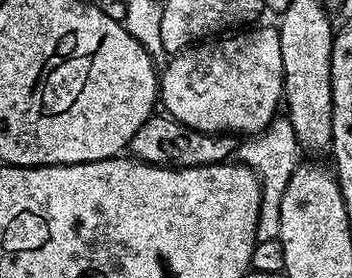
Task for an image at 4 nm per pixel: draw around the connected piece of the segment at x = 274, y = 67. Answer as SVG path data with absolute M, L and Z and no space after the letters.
M250 27L198 42L176 53L159 76L159 100L179 123L200 132L256 134L278 115L285 75L279 31Z

